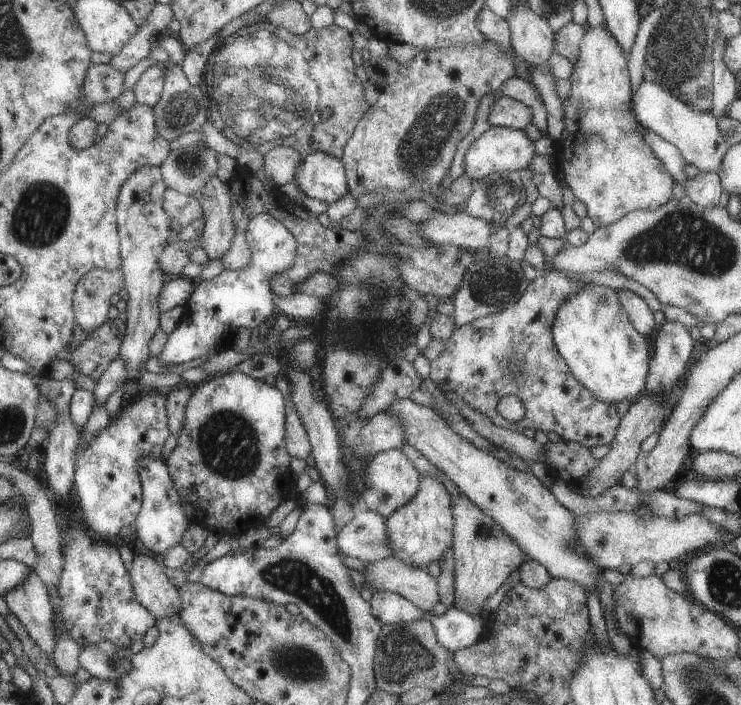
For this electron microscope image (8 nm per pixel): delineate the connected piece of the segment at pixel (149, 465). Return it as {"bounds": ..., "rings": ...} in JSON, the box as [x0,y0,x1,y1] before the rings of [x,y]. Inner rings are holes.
{"bounds":[132,456,185,554],"rings":[[[150,456],[139,458],[139,476],[142,484],[142,504],[138,516],[132,522],[134,533],[142,546],[153,552],[153,554],[163,554],[169,546],[180,544],[181,536],[185,532],[185,520],[179,504],[178,491],[173,488],[173,483],[169,484],[170,472],[167,472],[165,463],[161,460],[153,460]]]}

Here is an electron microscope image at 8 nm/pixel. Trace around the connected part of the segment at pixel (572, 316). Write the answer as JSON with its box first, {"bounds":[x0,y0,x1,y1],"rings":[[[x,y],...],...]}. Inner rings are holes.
{"bounds":[551,283,649,405],"rings":[[[583,283],[581,292],[561,302],[551,328],[555,348],[574,378],[601,402],[615,405],[629,402],[645,388],[649,346],[637,331],[619,303],[617,291],[591,283]]]}

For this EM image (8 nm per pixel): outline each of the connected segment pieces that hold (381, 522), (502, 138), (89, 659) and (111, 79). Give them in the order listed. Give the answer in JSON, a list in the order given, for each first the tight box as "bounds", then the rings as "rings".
[{"bounds":[338,512,392,564],"rings":[[[359,512],[338,533],[339,552],[359,558],[362,564],[392,556],[387,544],[386,519],[377,512]]]},{"bounds":[462,125,533,180],"rings":[[[491,125],[469,144],[462,161],[462,174],[475,180],[493,173],[518,171],[526,168],[533,154],[533,143],[525,131]]]},{"bounds":[77,641,131,681],"rings":[[[103,641],[80,647],[77,660],[79,666],[92,677],[116,681],[129,672],[131,656],[129,648],[119,648],[111,642]]]},{"bounds":[81,64,123,105],"rings":[[[106,64],[89,66],[81,86],[81,100],[92,105],[103,104],[118,97],[122,92],[123,74]]]}]

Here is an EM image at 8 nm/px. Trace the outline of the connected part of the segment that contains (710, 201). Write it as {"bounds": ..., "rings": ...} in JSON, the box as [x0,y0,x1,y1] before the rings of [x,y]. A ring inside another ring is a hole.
{"bounds":[683,171,723,208],"rings":[[[699,171],[693,178],[687,178],[683,190],[693,202],[707,208],[717,205],[723,188],[717,173]]]}

